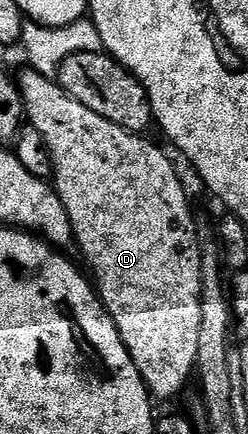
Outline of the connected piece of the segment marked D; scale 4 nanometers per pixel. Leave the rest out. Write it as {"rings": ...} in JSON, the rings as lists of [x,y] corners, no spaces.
{"rings":[[[30,67],[24,68],[24,73],[17,77],[17,86],[20,96],[23,97],[23,111],[26,120],[45,139],[47,150],[51,156],[53,166],[53,184],[56,193],[59,194],[61,203],[65,203],[65,211],[71,220],[71,231],[74,244],[79,245],[85,260],[91,264],[89,268],[93,284],[98,292],[99,300],[103,302],[103,308],[113,319],[141,379],[147,385],[147,392],[151,394],[156,402],[171,401],[187,385],[187,380],[192,380],[195,372],[195,360],[197,359],[197,338],[201,332],[201,303],[200,295],[203,291],[203,276],[201,270],[201,249],[195,246],[195,221],[191,218],[191,209],[187,206],[187,193],[183,190],[183,185],[179,182],[179,177],[175,174],[175,165],[158,149],[155,145],[150,145],[143,135],[126,133],[117,123],[109,123],[97,111],[89,111],[77,99],[69,96],[58,80],[43,77],[37,70]]]}

